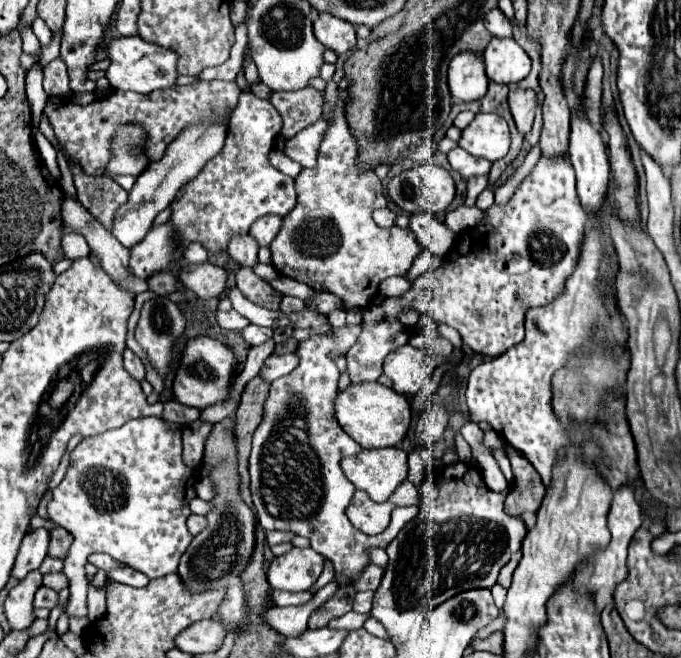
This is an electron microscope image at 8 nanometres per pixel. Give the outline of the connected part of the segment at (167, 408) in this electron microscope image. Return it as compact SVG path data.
M170 400L164 404L164 420L170 420L178 426L186 426L186 424L192 424L196 422L200 416L200 410L198 408L190 408L190 406L184 406L184 404L178 404L176 400Z

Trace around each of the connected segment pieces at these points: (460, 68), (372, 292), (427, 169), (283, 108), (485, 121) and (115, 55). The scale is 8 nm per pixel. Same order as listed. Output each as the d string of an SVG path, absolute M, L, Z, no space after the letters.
M468 50L454 56L448 68L448 86L454 100L472 102L482 98L488 88L488 76L482 56Z
M340 92L340 102L332 112L330 128L320 144L318 166L312 170L304 168L298 174L298 204L284 216L270 250L272 264L280 274L304 282L316 292L340 296L344 310L364 310L378 294L384 278L404 276L410 270L420 246L410 230L398 226L380 228L374 222L372 212L386 208L388 200L382 192L382 182L378 184L378 176L374 172L362 172L356 164L356 140L344 118L346 98L348 94Z
M426 162L394 176L388 194L408 214L438 214L454 200L456 188L448 170Z
M304 88L298 92L274 92L270 102L278 108L284 118L282 136L286 140L294 138L302 128L316 122L322 116L324 94L314 88Z
M476 114L476 118L462 130L458 146L476 158L496 162L506 156L510 148L510 132L506 120L494 114Z
M130 36L130 38L112 40L108 44L108 56L112 64L106 70L106 78L110 80L110 86L116 90L132 90L140 94L150 94L154 90L176 86L178 56L172 50L166 50L158 44L150 44L142 40L140 36Z

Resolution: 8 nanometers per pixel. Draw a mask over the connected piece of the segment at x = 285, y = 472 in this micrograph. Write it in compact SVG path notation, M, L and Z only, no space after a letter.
M346 324L342 328L334 328L332 334L324 336L312 336L302 342L298 342L298 354L300 354L300 364L294 368L292 374L286 374L270 384L270 394L264 402L264 416L260 426L254 432L252 440L252 454L250 454L250 490L252 490L252 500L254 500L254 510L258 514L258 522L264 530L292 530L298 536L306 536L316 552L332 560L336 574L346 574L350 578L348 586L340 586L336 594L320 606L320 612L314 612L308 620L308 628L324 628L332 618L338 618L352 610L352 598L354 598L354 588L352 582L360 576L362 568L368 566L368 558L364 554L366 548L370 546L382 546L386 548L390 540L402 530L402 526L412 520L418 514L418 506L398 506L392 512L390 526L380 532L378 536L368 536L352 526L352 522L346 516L346 506L350 504L354 496L354 484L342 474L340 470L340 460L346 456L354 456L362 450L348 434L342 432L342 428L336 422L336 412L334 412L334 402L338 396L338 378L340 372L334 364L332 356L344 356L350 346L356 342L358 334L362 332L362 324Z

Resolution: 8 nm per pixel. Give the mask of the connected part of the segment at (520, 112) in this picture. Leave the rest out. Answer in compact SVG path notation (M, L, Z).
M510 90L508 104L510 104L510 112L512 112L512 118L514 118L520 134L530 132L536 102L538 102L538 98L532 90Z

